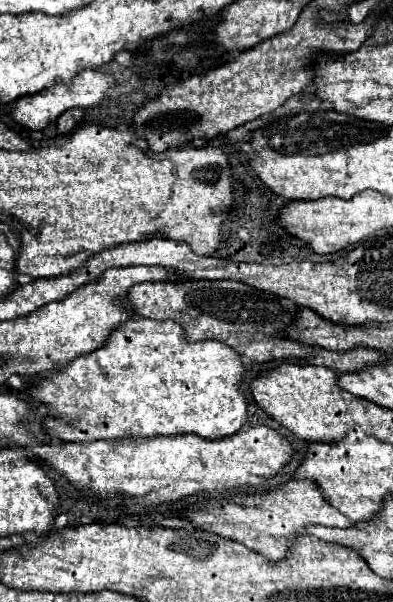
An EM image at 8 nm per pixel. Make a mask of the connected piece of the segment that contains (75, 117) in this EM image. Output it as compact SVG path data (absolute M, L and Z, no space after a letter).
M67 110L59 116L57 120L57 132L59 134L69 134L77 124L79 120L83 118L83 110Z

